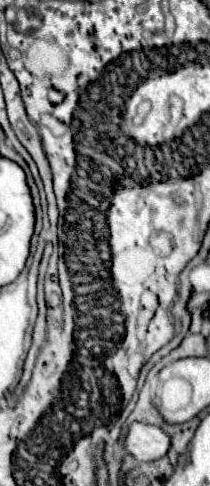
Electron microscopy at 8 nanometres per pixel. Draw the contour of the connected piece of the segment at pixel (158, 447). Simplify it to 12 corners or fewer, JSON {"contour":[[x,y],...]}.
{"contour":[[134,422],[124,448],[136,460],[158,460],[170,436],[158,426]]}

